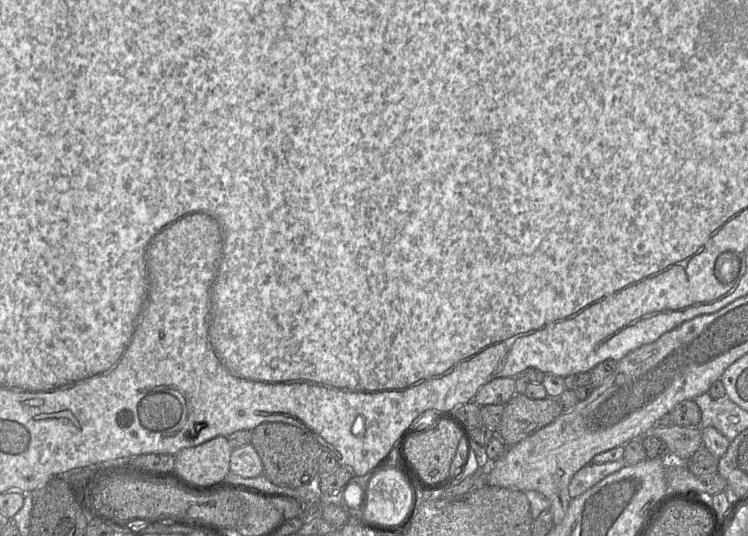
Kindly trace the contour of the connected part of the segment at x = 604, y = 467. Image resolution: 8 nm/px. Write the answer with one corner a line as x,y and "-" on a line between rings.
624,459
601,464
589,463
578,470
572,477
568,491
571,498
576,498
600,482
628,465

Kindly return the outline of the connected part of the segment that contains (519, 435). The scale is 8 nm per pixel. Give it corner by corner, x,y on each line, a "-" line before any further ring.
515,394
505,404
495,435
507,447
511,447
550,424
561,413
557,399
549,396
544,399
531,399
524,394

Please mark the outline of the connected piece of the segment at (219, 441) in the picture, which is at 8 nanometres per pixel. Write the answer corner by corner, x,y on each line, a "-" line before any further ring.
216,436
200,445
175,454
177,476
187,484
204,488
226,483
232,447
226,436

